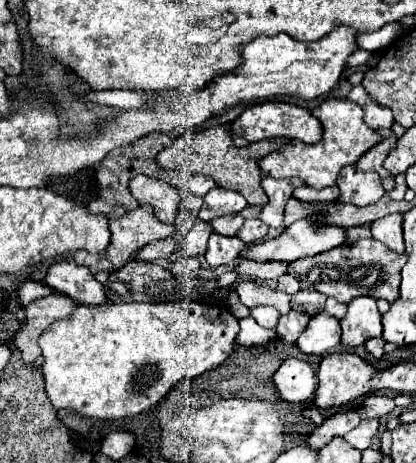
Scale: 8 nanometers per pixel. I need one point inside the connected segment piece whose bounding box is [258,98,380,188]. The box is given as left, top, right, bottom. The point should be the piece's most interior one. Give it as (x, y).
(346, 137)

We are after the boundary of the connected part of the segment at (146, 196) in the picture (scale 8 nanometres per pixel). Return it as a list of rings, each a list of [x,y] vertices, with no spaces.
[[[134,176],[130,182],[130,192],[134,192],[136,200],[140,204],[154,206],[156,218],[164,224],[174,224],[178,204],[180,204],[180,192],[156,178],[150,176]]]

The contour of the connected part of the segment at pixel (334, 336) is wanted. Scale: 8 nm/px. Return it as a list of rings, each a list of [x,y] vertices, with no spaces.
[[[320,312],[318,316],[314,316],[308,322],[308,328],[302,332],[302,336],[298,338],[296,344],[298,344],[300,352],[320,356],[320,354],[340,346],[340,336],[342,336],[340,322],[334,316]]]

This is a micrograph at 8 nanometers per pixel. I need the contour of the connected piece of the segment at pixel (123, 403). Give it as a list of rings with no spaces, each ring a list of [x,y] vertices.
[[[78,304],[72,318],[56,320],[38,338],[44,358],[46,394],[56,410],[68,408],[92,418],[128,418],[156,406],[176,382],[220,366],[230,356],[236,334],[238,320],[226,308],[212,304]]]

